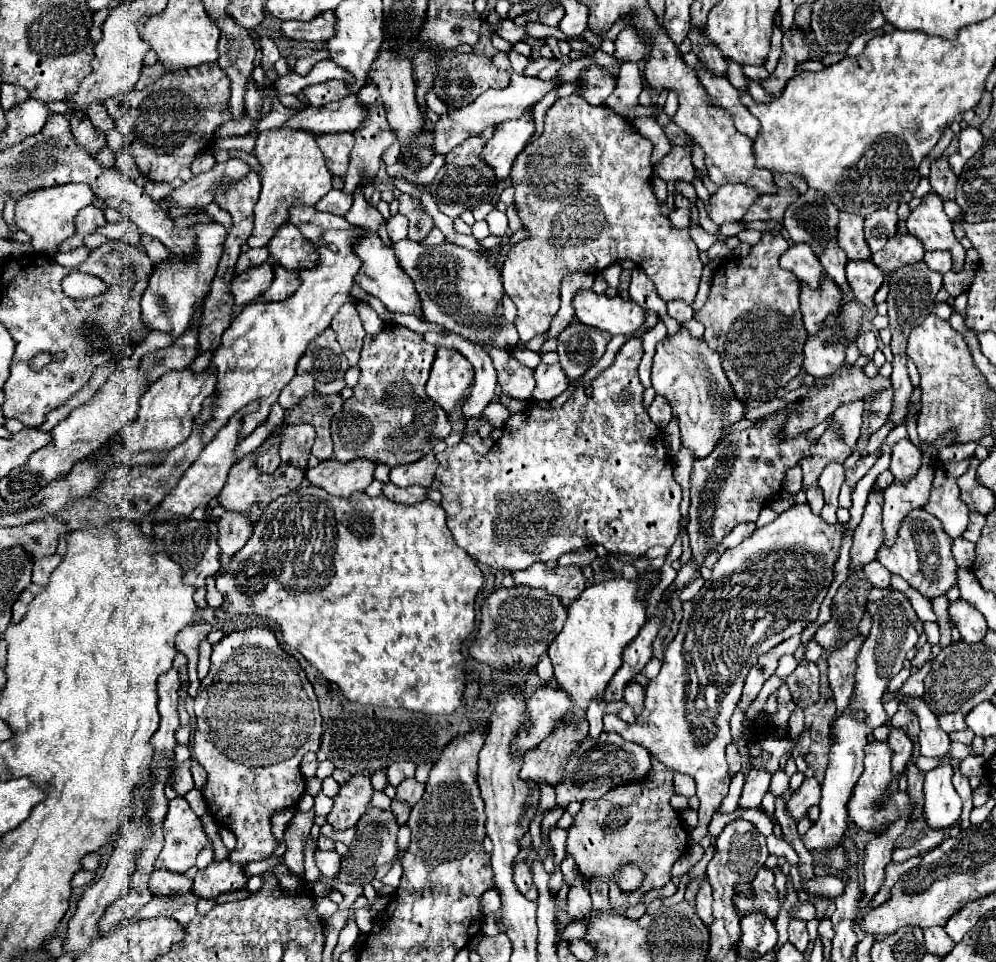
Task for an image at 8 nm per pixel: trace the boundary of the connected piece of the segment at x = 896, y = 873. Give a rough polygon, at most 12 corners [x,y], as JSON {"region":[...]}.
{"region":[[922,857],[904,863],[888,863],[886,879],[872,899],[870,907],[888,901],[890,889],[902,877],[920,863]]}

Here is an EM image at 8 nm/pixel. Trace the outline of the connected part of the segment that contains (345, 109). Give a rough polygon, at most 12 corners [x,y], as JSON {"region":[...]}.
{"region":[[356,95],[308,105],[280,129],[354,133],[364,121]]}

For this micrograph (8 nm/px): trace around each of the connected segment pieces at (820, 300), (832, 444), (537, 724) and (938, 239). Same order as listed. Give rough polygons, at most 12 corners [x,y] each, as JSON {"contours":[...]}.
{"contours":[[[830,277],[820,289],[802,283],[800,309],[808,335],[840,313],[842,291]],[[830,427],[802,459],[804,485],[816,485],[828,463],[844,463],[850,447]],[[542,685],[528,701],[528,731],[512,755],[536,749],[570,709],[558,687]],[[928,193],[906,227],[924,251],[950,251],[962,271],[966,249],[956,241],[942,199]]]}

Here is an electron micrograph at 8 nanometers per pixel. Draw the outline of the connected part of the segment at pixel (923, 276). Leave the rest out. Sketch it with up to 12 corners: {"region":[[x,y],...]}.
{"region":[[924,261],[888,279],[894,427],[908,415],[906,339],[932,311],[942,275]]}

